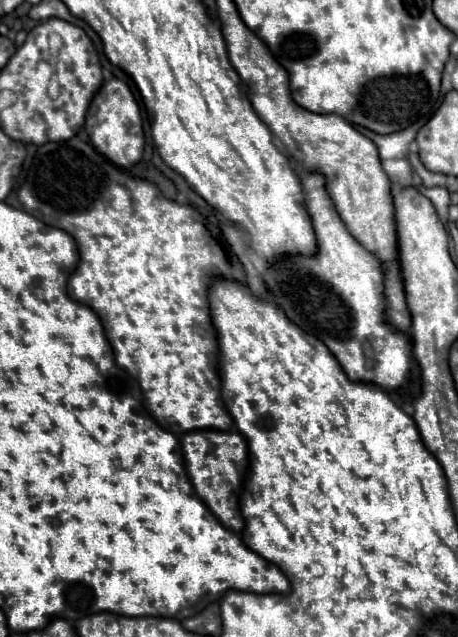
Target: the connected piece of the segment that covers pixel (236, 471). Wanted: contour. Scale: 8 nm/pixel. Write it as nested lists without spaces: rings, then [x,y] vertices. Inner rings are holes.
[[[199,429],[193,433],[185,433],[181,439],[183,461],[189,473],[191,485],[201,497],[201,501],[215,513],[215,517],[229,531],[243,531],[245,521],[239,511],[239,491],[247,471],[247,441],[237,431],[215,431],[215,429]]]

